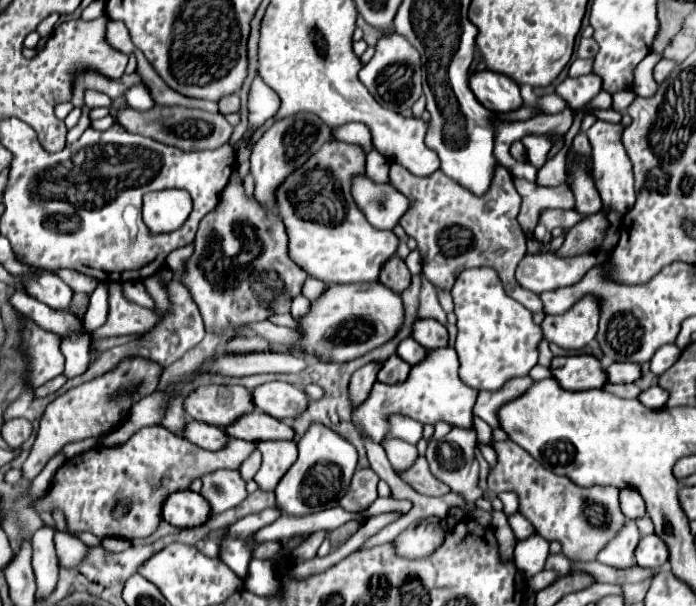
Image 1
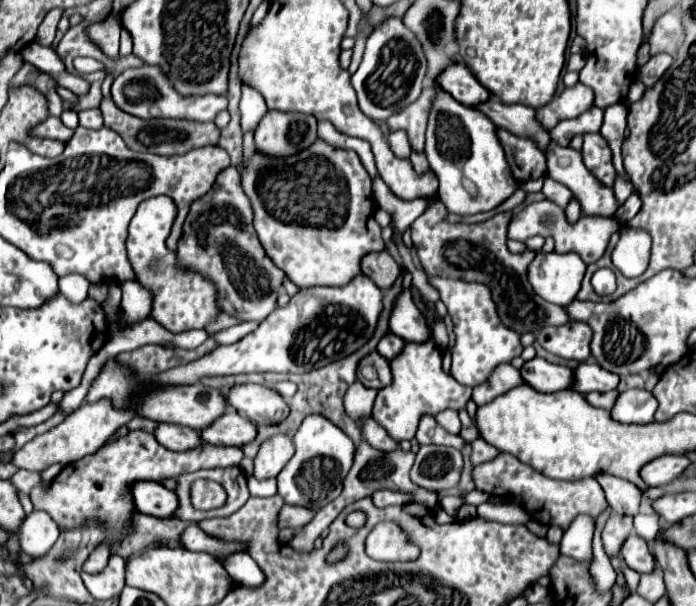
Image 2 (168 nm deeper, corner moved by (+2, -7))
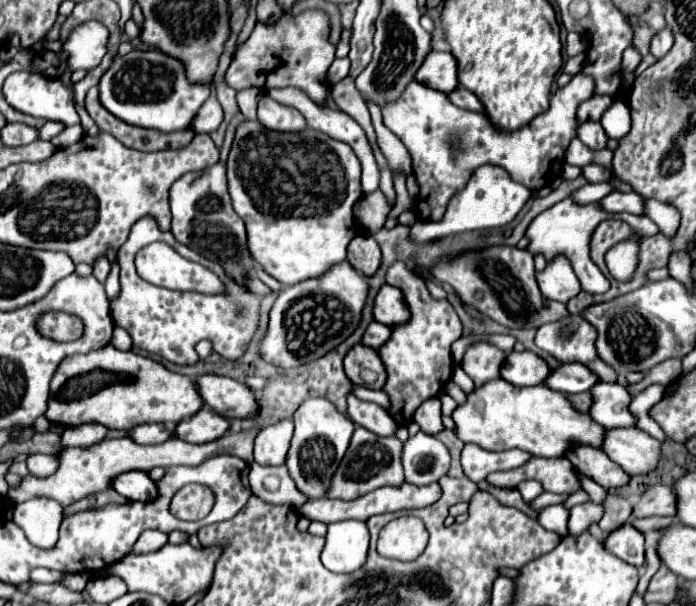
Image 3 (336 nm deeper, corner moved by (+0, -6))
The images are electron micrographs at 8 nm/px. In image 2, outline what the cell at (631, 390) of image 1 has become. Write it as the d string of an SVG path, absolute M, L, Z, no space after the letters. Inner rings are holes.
M618 390L604 392L604 394L600 394L600 392L590 392L590 394L586 394L586 400L592 402L592 406L596 406L596 408L606 408L606 410L608 410L608 408L614 406L616 394L620 394L620 392L618 392Z

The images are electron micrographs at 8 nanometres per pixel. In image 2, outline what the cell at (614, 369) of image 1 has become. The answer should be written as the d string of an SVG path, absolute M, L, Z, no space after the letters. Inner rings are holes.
M580 364L574 370L574 382L572 388L580 394L588 394L588 392L608 392L608 390L616 390L620 384L620 376L612 374L608 370L604 370L598 364Z

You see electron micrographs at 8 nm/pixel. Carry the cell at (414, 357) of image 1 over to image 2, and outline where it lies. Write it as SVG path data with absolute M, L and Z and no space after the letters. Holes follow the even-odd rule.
M386 334L382 340L380 340L380 344L378 344L378 352L386 358L386 360L392 360L392 358L396 358L396 354L400 354L400 350L404 348L404 340L400 340L396 334Z

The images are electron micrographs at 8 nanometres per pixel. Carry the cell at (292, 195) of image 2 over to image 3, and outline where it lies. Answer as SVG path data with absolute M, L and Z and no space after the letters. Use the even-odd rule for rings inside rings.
M242 121L236 127L226 161L226 175L232 207L246 223L250 255L276 281L282 285L296 285L304 279L320 277L334 263L346 261L346 247L358 233L352 205L362 197L360 163L346 143L310 127L302 129L302 133L278 133L266 129L258 121Z

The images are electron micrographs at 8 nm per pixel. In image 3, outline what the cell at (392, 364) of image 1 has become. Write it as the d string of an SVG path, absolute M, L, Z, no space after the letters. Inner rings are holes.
M362 343L354 345L346 353L344 371L354 385L364 385L370 389L382 389L386 381L386 371L378 353Z

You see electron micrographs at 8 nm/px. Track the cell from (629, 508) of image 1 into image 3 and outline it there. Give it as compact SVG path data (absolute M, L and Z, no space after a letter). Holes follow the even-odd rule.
M578 445L566 455L566 459L570 459L580 473L588 475L604 489L618 489L628 483L628 475L618 465L614 465L614 461L610 461L610 457L606 457L606 453L600 449Z

